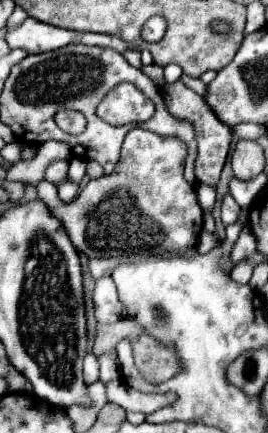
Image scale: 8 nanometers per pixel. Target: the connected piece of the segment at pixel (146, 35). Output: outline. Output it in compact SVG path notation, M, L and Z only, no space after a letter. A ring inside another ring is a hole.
M153 16L153 18L149 18L149 20L145 22L145 26L143 26L141 31L141 38L147 40L147 42L157 42L157 40L163 38L165 28L167 28L165 20L163 20L161 16Z

